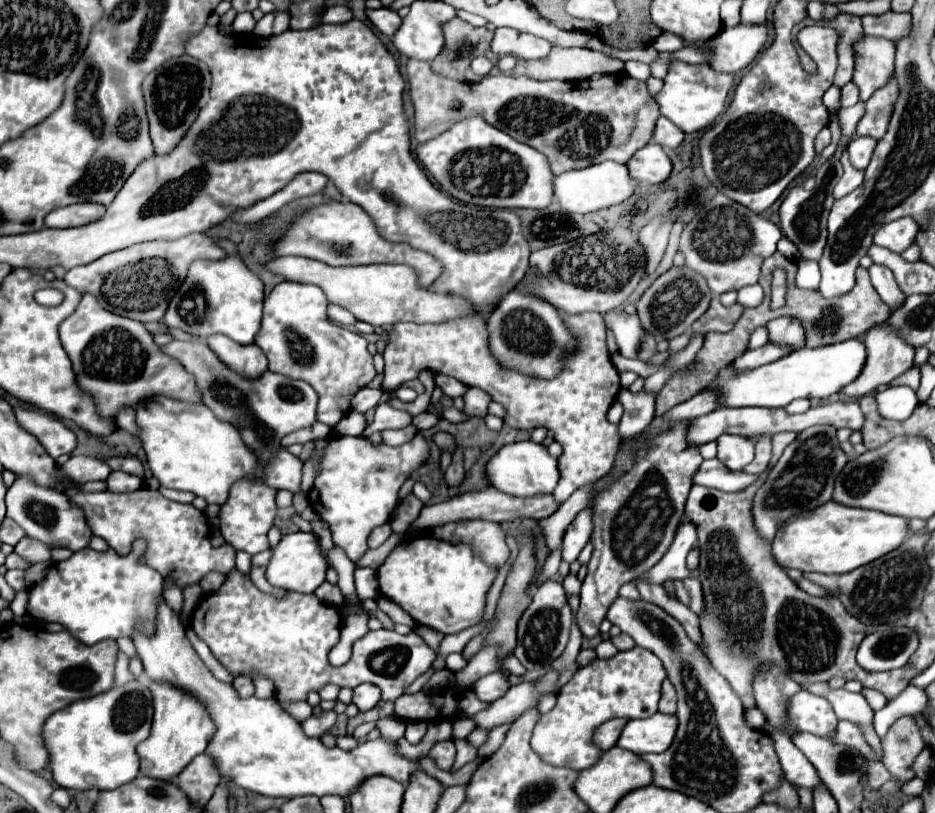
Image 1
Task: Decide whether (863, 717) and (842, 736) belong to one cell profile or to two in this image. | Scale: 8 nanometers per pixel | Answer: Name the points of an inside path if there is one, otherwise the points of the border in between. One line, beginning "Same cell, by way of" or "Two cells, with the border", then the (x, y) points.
Two cells, with the border (839, 720), (848, 720), (858, 724), (859, 728), (863, 729), (867, 744), (870, 744), (871, 748), (874, 748), (880, 757)

